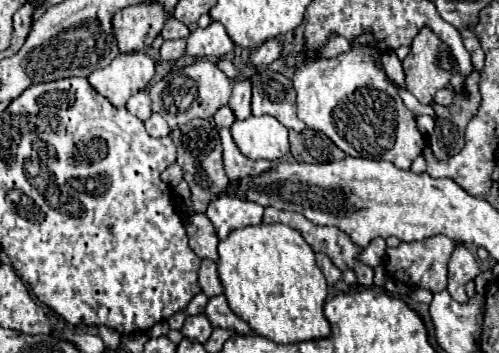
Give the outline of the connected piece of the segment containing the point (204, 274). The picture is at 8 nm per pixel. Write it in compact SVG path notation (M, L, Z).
M202 260L200 270L198 270L198 282L202 286L202 292L208 298L214 298L218 294L222 294L222 284L218 280L218 272L216 272L216 262L212 260Z

